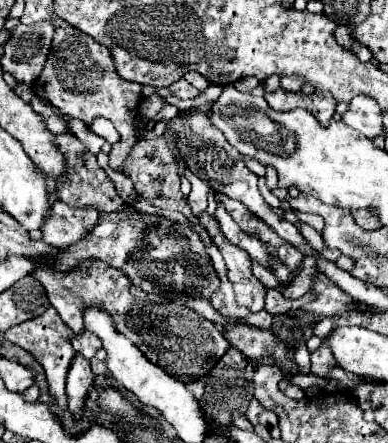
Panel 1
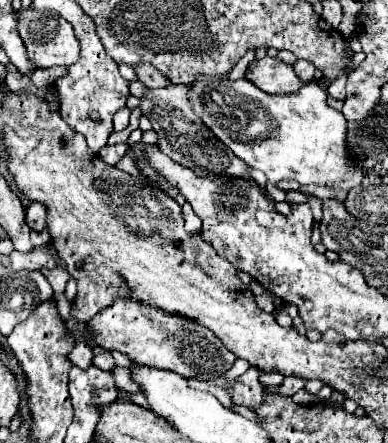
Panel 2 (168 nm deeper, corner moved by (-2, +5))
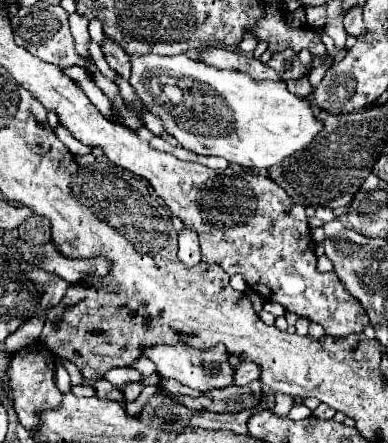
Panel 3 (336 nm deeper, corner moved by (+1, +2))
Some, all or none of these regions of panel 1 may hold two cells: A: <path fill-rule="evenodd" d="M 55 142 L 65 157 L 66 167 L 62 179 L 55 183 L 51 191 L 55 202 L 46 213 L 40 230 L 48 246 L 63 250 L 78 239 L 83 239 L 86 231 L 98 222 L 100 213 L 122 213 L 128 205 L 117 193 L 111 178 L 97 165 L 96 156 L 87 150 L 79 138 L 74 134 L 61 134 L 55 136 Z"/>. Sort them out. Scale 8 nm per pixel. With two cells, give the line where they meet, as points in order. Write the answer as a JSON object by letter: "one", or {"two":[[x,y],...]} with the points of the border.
{"A":{"two":[[55,201],[62,201],[74,208],[93,207],[99,213]]}}

